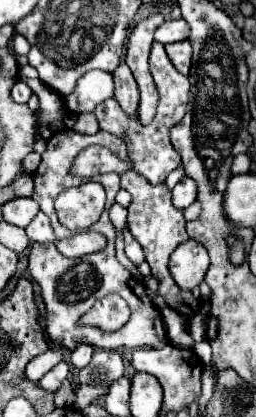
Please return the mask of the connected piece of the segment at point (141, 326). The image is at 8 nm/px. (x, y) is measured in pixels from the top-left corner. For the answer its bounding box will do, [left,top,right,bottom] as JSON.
[29,173,167,349]

